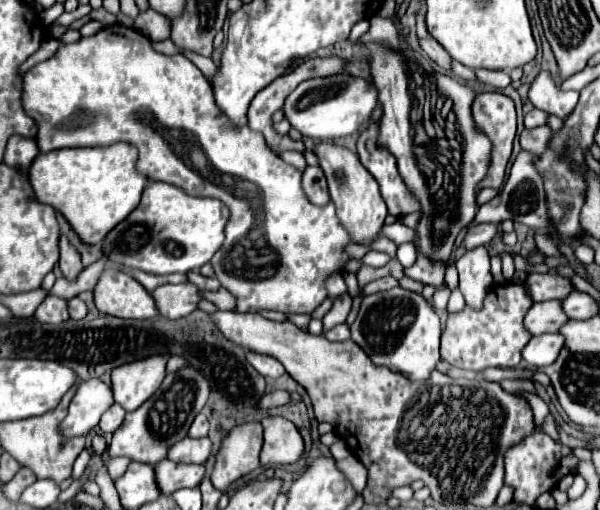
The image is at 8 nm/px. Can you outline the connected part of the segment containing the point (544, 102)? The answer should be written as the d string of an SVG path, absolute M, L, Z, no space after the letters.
M542 69L536 75L536 79L532 81L530 91L528 91L528 99L532 101L532 105L536 109L542 109L560 119L570 115L570 111L578 103L578 95L580 95L578 91L562 91L560 85L554 83L550 71L546 71L546 69Z

